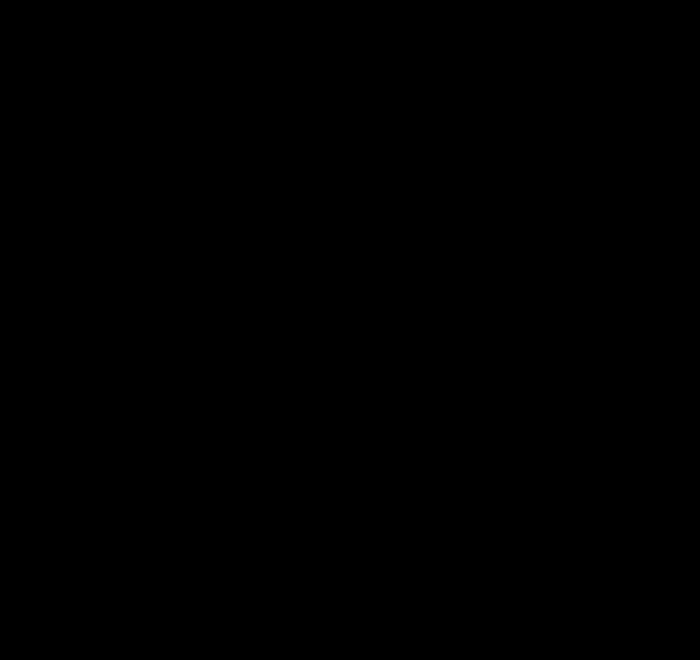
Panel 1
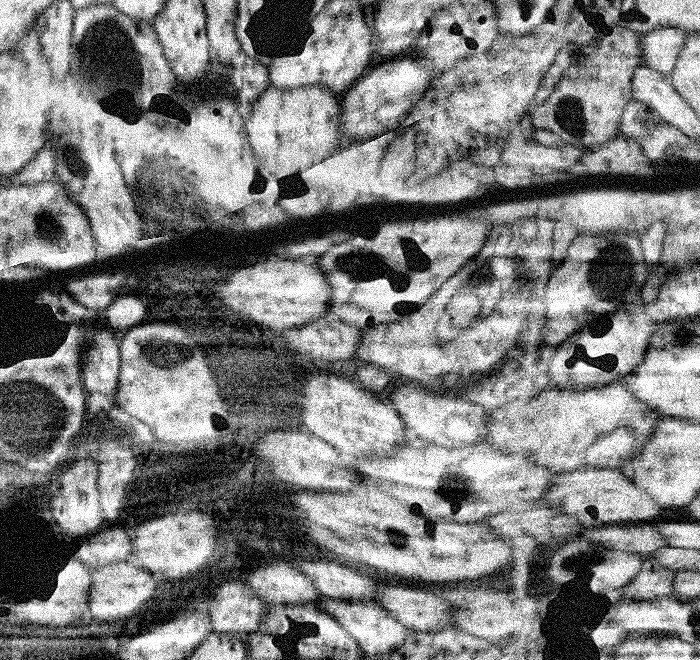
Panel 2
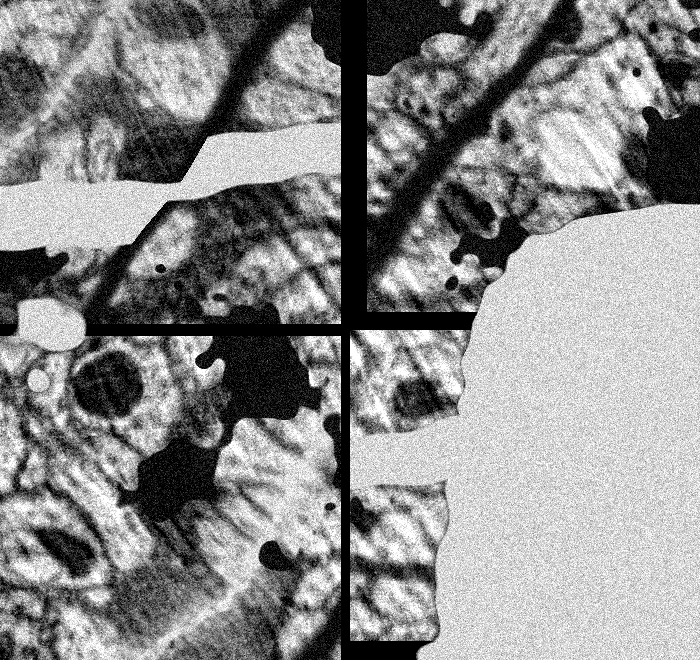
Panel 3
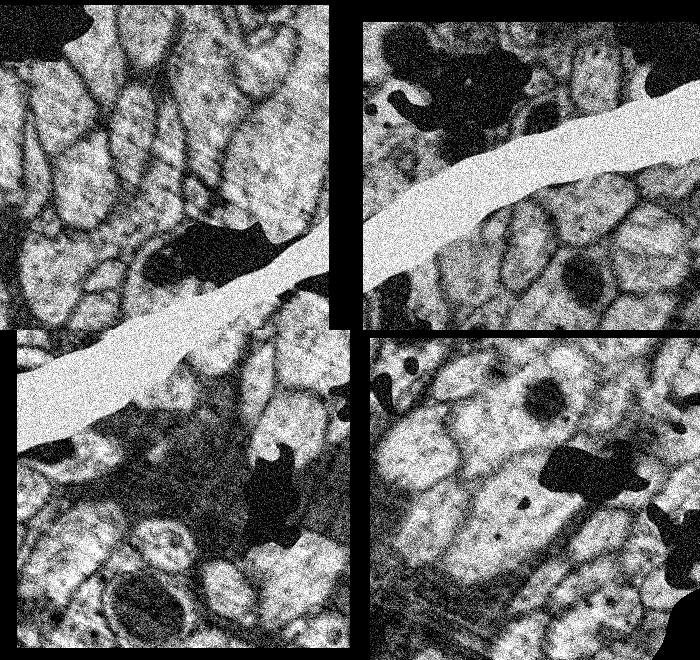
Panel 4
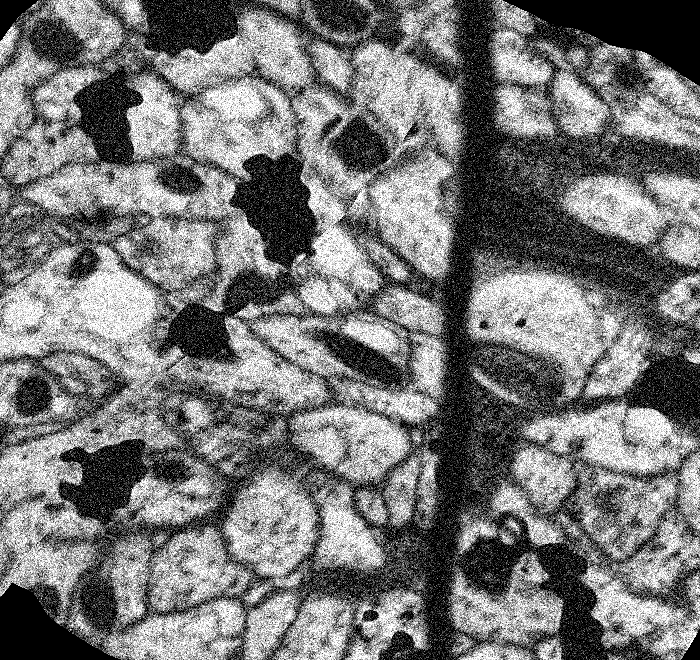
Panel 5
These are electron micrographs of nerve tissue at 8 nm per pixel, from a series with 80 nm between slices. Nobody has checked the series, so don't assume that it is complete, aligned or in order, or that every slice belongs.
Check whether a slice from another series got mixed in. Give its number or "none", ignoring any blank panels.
none

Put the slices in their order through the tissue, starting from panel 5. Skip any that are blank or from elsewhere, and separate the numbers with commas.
5, 3, 2, 4

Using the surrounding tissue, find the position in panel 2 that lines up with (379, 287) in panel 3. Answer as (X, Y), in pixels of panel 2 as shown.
(415, 380)

